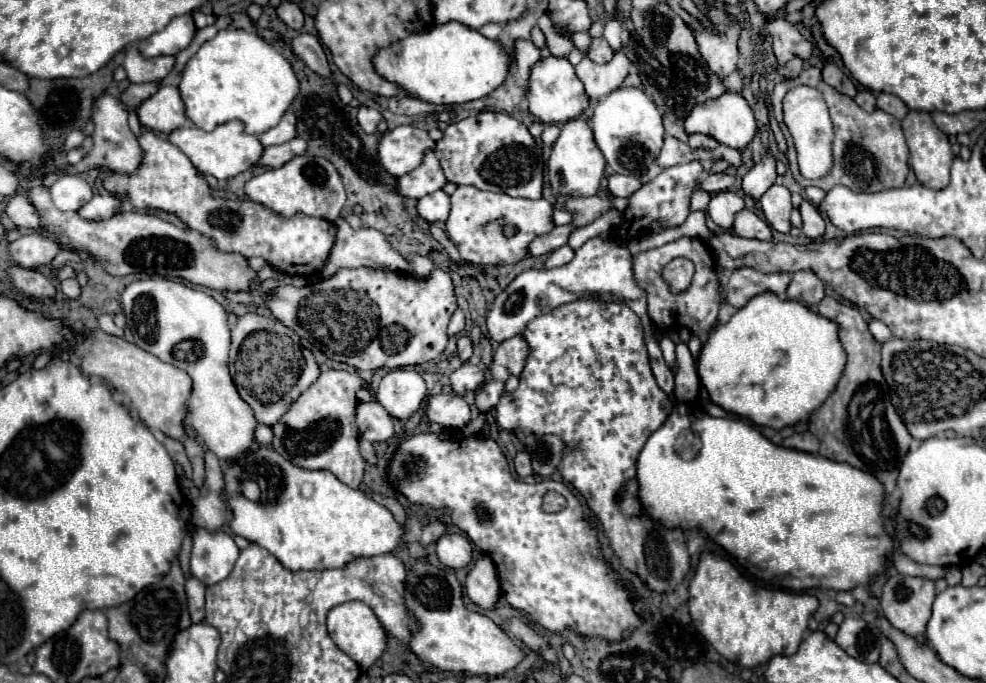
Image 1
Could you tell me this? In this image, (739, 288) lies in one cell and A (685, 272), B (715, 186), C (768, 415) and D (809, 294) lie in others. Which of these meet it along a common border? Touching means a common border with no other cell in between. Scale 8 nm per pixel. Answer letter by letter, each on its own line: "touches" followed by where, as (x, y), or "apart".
A: apart
B: apart
C: touches (760, 294)
D: touches (787, 285)

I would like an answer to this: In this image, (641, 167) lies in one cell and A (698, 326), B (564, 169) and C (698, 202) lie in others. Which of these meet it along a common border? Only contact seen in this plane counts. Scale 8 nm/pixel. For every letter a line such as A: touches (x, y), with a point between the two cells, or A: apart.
A: apart
B: touches (595, 142)
C: apart

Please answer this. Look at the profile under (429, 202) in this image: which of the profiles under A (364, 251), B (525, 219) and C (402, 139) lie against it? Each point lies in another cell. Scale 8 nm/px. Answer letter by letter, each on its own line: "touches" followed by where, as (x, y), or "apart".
A: apart
B: touches (449, 209)
C: apart

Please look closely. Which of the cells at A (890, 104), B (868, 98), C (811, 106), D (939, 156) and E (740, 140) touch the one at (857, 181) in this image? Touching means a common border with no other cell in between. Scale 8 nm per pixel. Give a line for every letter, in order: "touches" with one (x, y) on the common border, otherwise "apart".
A: touches (888, 113)
B: touches (861, 107)
C: touches (792, 138)
D: touches (906, 145)
E: apart

